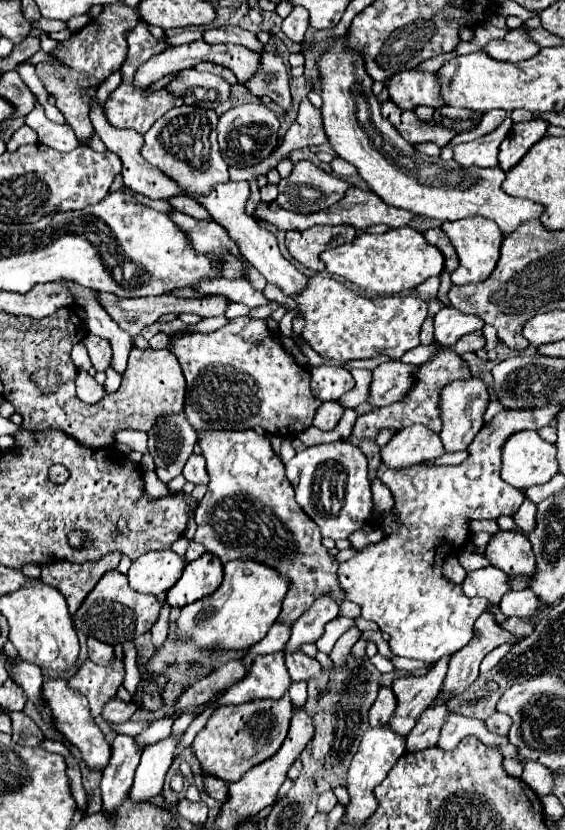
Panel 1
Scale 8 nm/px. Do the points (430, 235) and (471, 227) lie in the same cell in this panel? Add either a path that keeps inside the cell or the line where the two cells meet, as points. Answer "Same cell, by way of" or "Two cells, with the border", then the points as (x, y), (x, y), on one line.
Two cells, with the border (441, 228), (450, 239), (452, 246), (456, 249), (456, 254), (459, 258), (458, 267), (450, 273)

